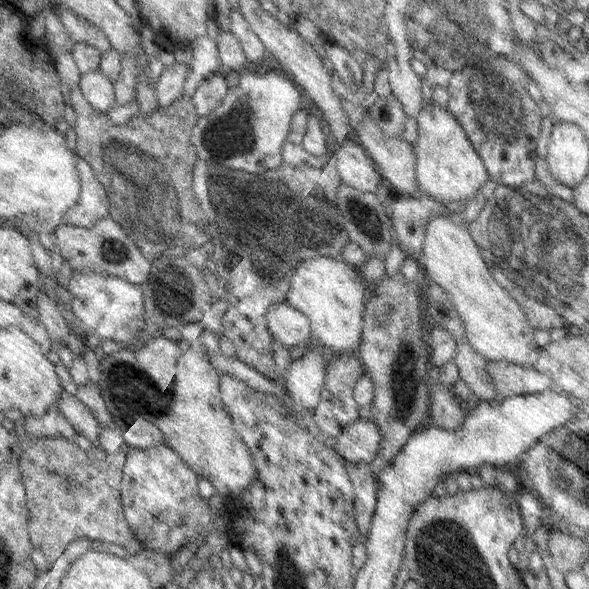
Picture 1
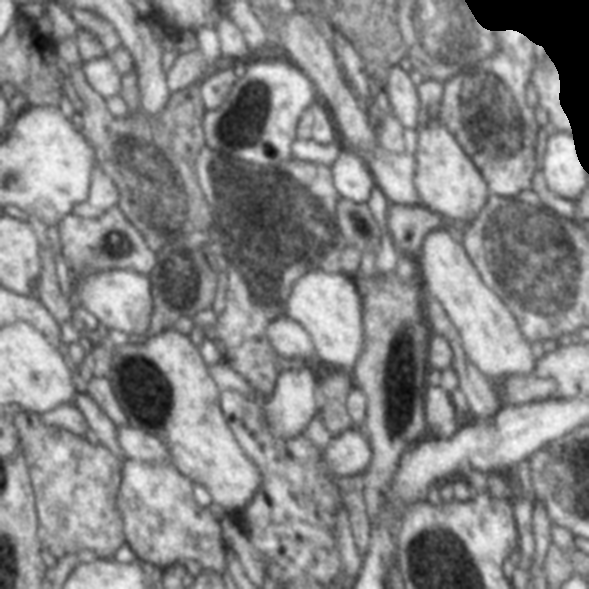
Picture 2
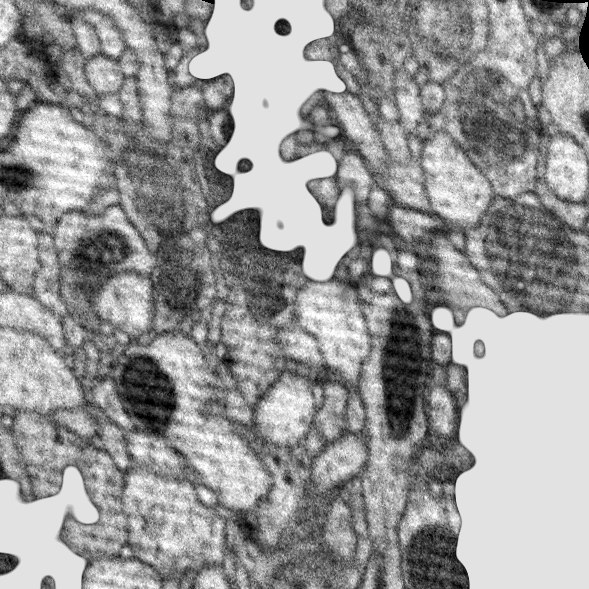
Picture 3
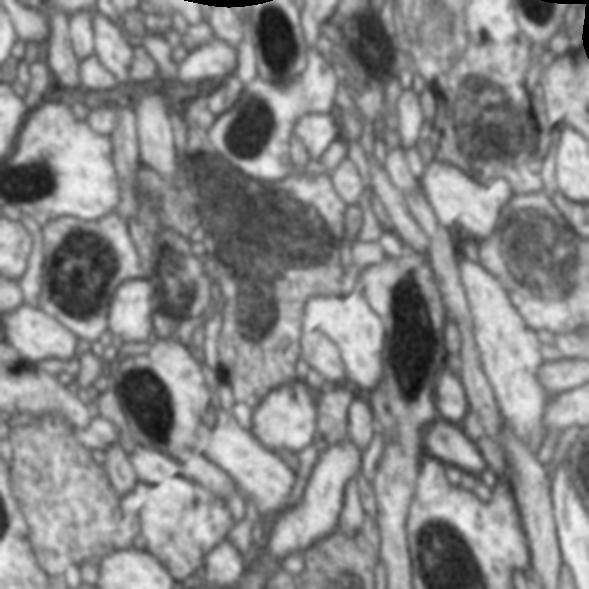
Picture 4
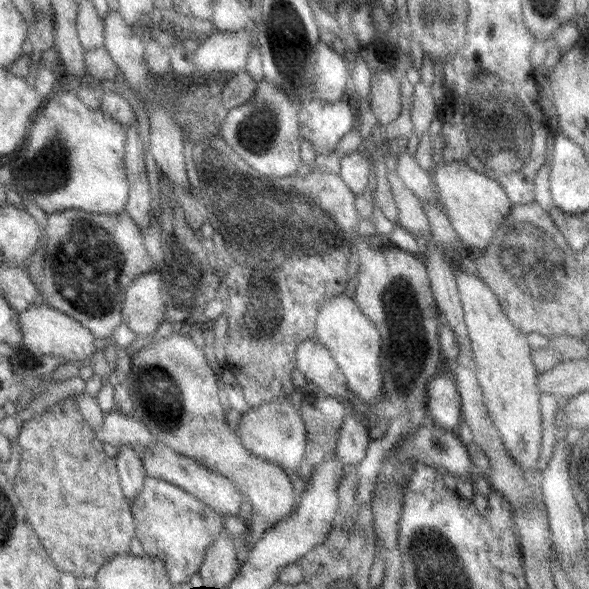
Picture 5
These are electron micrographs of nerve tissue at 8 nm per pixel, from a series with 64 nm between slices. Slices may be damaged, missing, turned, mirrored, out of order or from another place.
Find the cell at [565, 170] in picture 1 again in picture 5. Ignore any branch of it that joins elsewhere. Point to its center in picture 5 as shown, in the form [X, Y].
[573, 185]

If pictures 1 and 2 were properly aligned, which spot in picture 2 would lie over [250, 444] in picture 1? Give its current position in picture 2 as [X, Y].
[244, 453]

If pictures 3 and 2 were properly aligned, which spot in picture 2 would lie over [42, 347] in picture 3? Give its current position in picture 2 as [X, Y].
[42, 347]

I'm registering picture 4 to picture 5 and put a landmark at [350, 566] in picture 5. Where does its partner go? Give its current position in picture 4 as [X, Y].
[357, 559]

